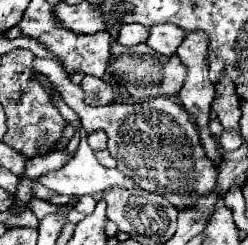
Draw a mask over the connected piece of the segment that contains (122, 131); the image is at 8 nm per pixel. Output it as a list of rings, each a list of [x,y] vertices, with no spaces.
[[[35,57],[33,69],[53,83],[63,101],[79,115],[87,135],[97,129],[103,129],[109,135],[107,151],[113,159],[117,159],[117,169],[125,175],[133,175],[141,189],[165,195],[165,199],[169,199],[177,209],[191,207],[201,195],[207,195],[215,189],[217,167],[205,155],[199,143],[197,127],[189,113],[169,97],[145,99],[145,103],[115,101],[105,107],[85,107],[85,95],[81,95],[81,87],[65,75],[55,59]]]

